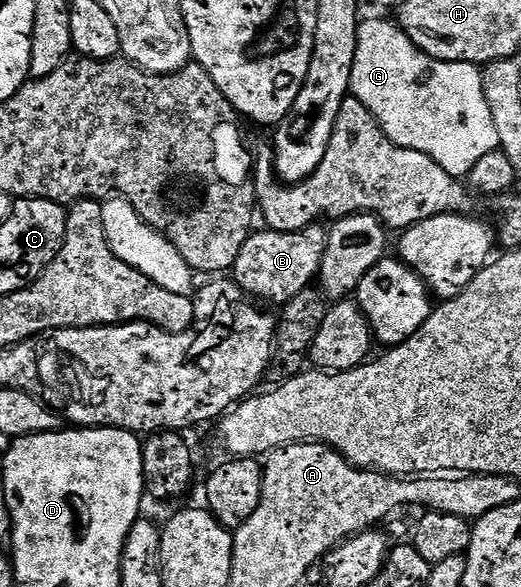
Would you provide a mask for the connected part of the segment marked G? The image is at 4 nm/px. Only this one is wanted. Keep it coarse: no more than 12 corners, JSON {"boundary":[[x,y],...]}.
{"boundary":[[364,19],[349,81],[395,144],[451,175],[501,144],[472,62]]}

